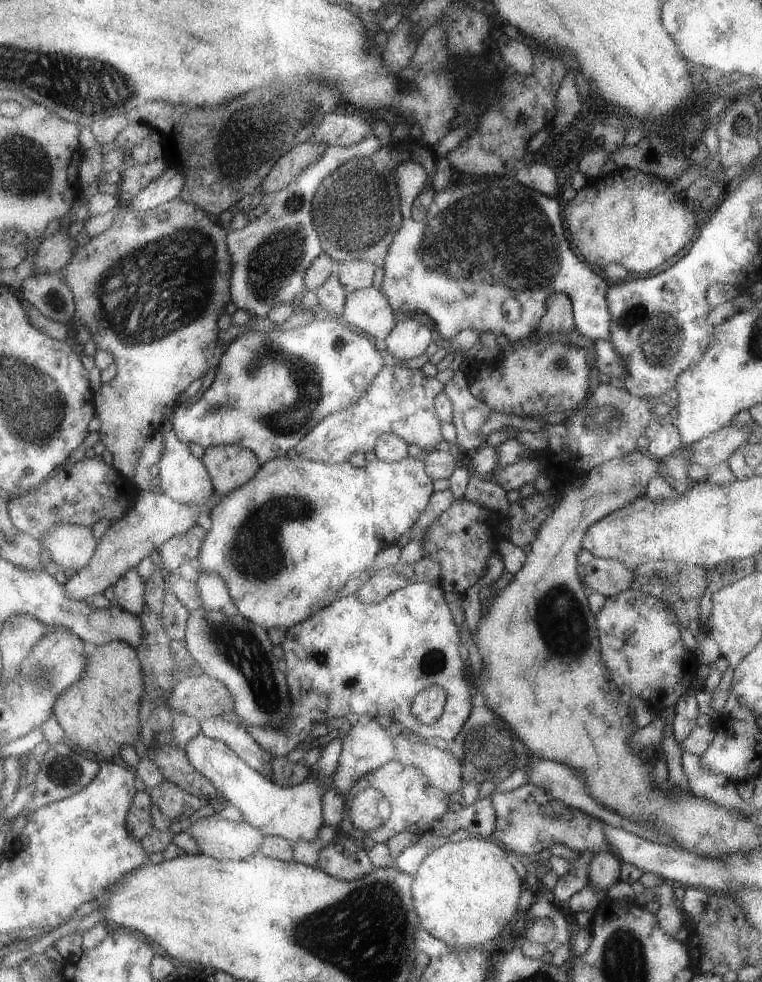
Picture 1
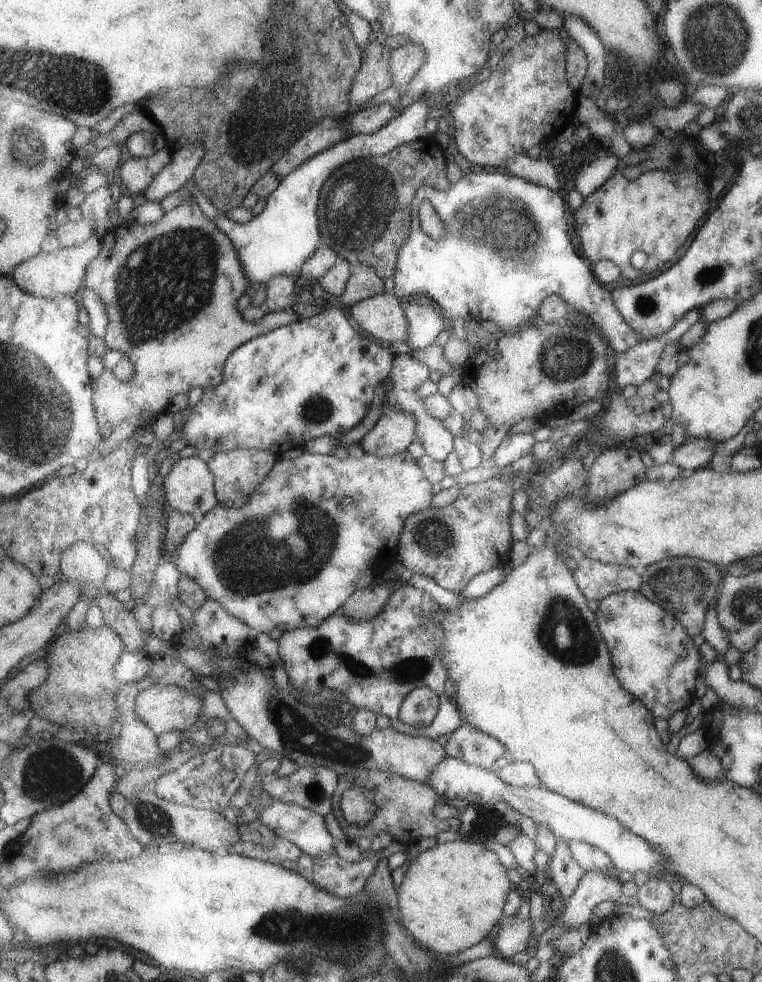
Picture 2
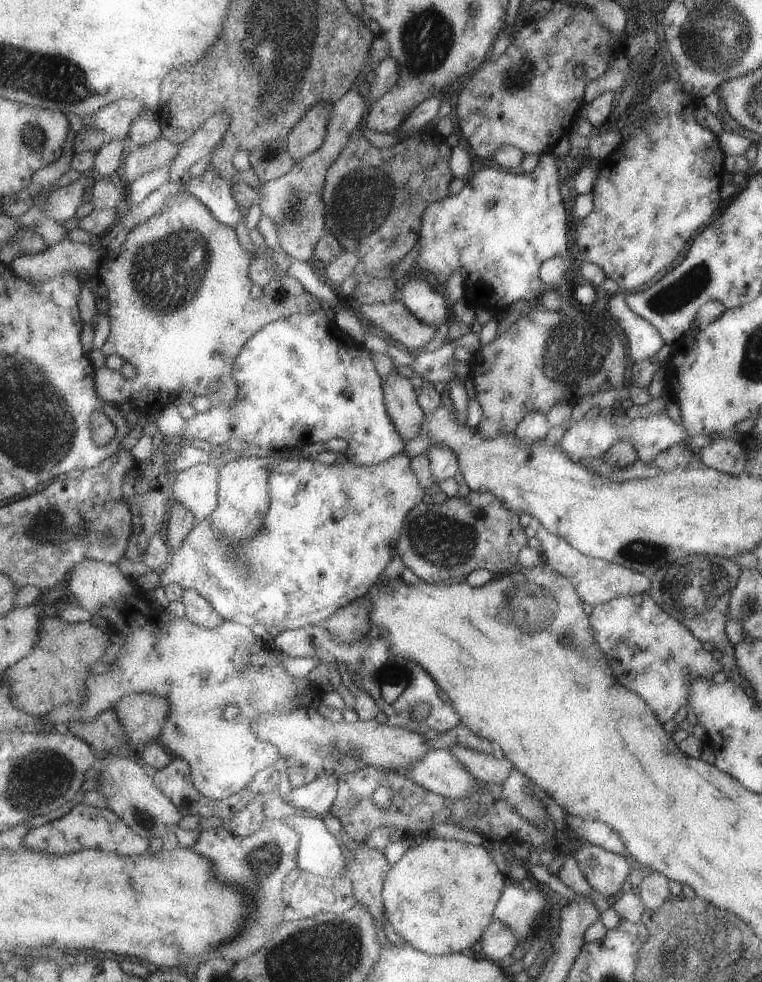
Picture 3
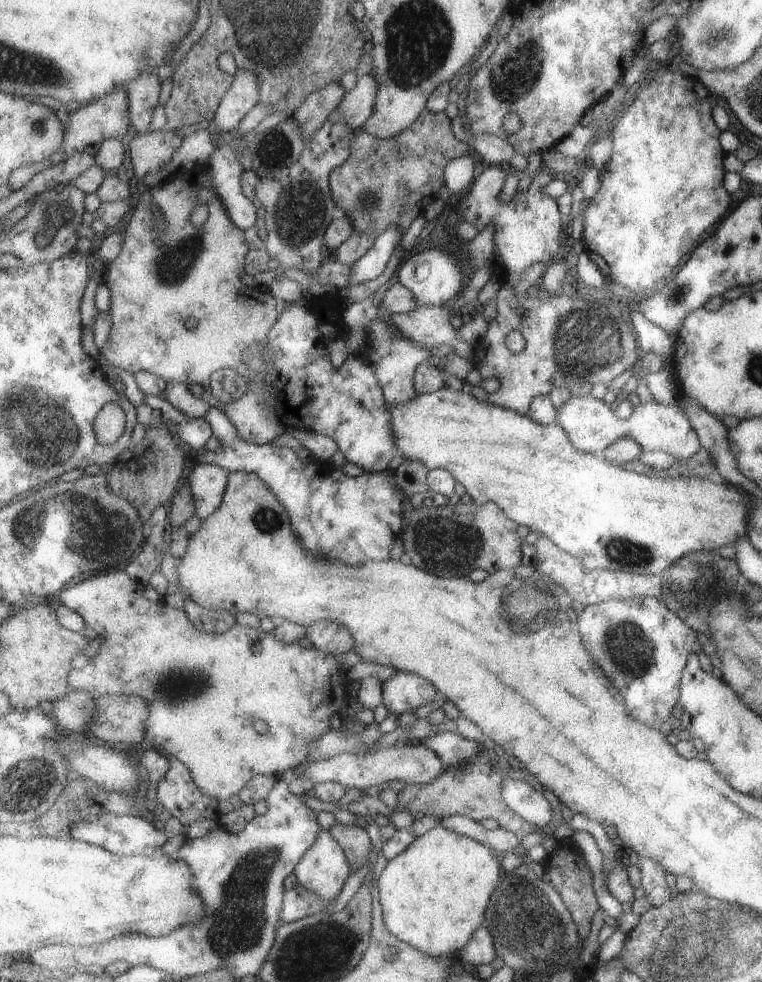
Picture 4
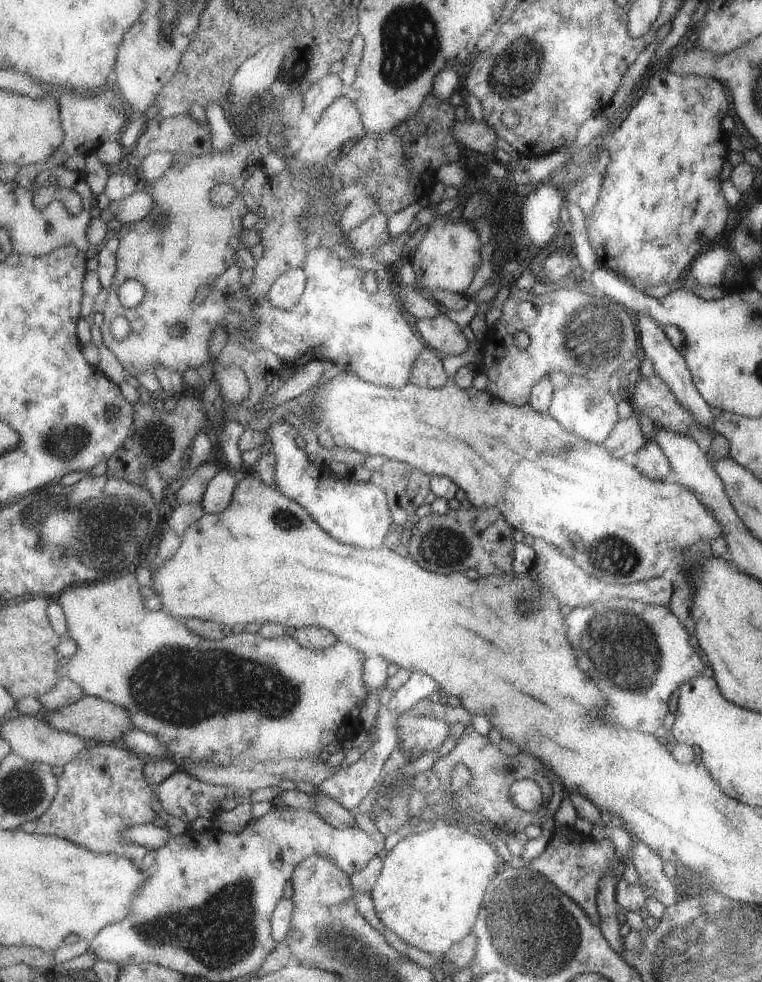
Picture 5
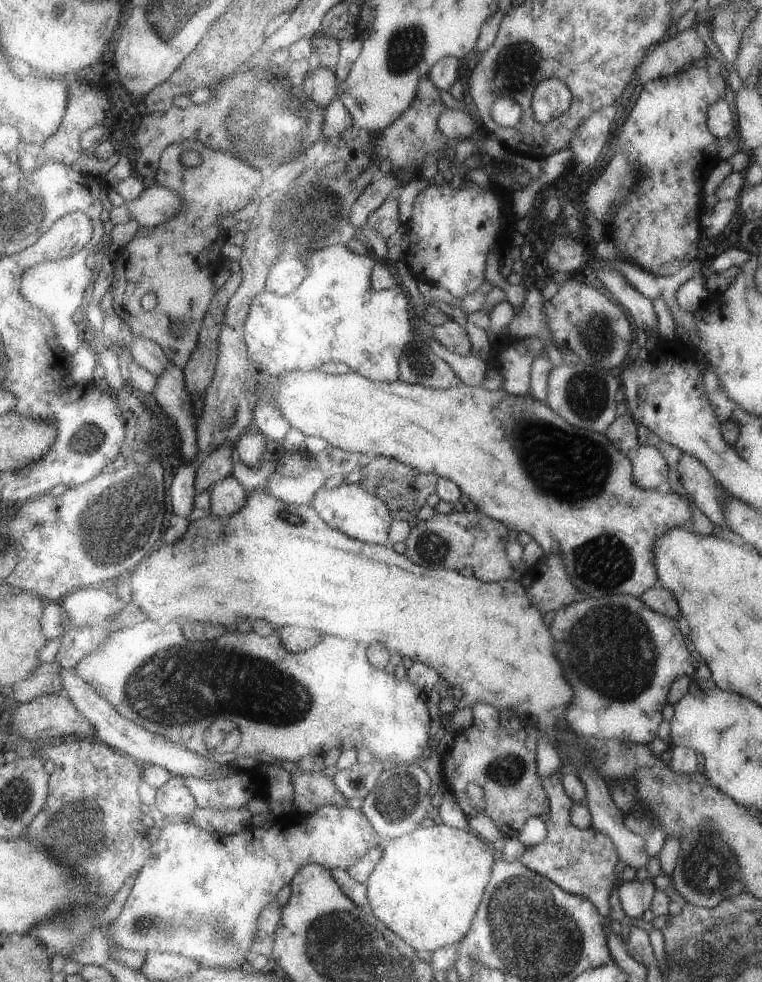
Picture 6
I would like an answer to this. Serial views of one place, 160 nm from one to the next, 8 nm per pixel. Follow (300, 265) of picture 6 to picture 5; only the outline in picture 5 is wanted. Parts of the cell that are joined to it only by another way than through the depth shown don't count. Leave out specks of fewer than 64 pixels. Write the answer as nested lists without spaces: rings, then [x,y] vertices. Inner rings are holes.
[[[290,268],[277,278],[266,296],[276,307],[293,308],[304,294],[306,279],[303,268]]]

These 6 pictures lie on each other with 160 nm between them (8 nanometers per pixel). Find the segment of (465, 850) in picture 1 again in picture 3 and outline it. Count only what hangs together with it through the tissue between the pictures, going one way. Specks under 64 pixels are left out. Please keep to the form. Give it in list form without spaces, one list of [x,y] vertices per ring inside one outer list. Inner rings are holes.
[[[432,838],[425,839],[409,847],[408,851],[403,855],[403,858],[397,864],[392,865],[391,870],[386,874],[384,889],[382,890],[382,897],[384,900],[384,907],[386,908],[386,915],[392,925],[393,930],[412,947],[417,950],[429,953],[430,955],[448,955],[453,953],[460,953],[468,948],[473,948],[479,940],[483,938],[485,931],[492,926],[494,914],[496,912],[497,903],[500,902],[501,895],[504,894],[505,876],[503,872],[497,868],[491,852],[487,852],[483,846],[473,843],[464,843],[453,839]]]

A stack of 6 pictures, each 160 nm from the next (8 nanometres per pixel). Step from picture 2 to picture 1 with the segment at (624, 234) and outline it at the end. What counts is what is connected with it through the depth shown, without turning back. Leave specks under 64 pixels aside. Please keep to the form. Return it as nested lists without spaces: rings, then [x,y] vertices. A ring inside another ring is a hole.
[[[618,168],[615,172],[599,178],[586,179],[585,186],[579,194],[566,204],[565,221],[569,224],[569,232],[581,250],[585,262],[593,268],[602,270],[609,264],[618,263],[625,266],[632,277],[647,274],[659,268],[663,262],[681,252],[691,240],[697,236],[697,218],[681,198],[657,176],[645,174],[635,168]]]

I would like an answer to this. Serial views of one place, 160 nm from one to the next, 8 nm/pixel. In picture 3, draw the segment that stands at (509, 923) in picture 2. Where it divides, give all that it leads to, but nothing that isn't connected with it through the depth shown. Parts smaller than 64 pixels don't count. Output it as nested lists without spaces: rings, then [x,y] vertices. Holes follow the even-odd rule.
[[[493,921],[481,941],[481,954],[493,962],[501,962],[515,952],[520,940],[516,932],[504,922]]]

